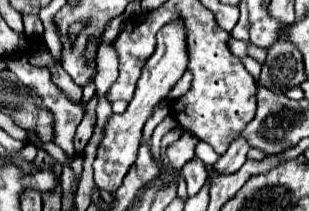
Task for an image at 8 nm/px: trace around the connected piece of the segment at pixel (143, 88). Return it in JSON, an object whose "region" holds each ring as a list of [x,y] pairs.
{"region":[[[172,21],[158,33],[158,45],[154,55],[148,59],[148,63],[142,69],[142,75],[138,79],[138,89],[128,105],[126,113],[122,115],[110,115],[102,129],[102,139],[96,151],[94,159],[94,183],[98,189],[104,189],[108,193],[114,193],[116,187],[122,185],[122,179],[126,177],[128,169],[136,161],[136,151],[140,147],[140,137],[142,137],[142,127],[146,119],[150,117],[152,109],[156,103],[168,97],[168,91],[174,87],[174,83],[184,75],[186,65],[188,65],[188,53],[186,53],[186,43],[184,43],[184,25],[178,21]]]}

